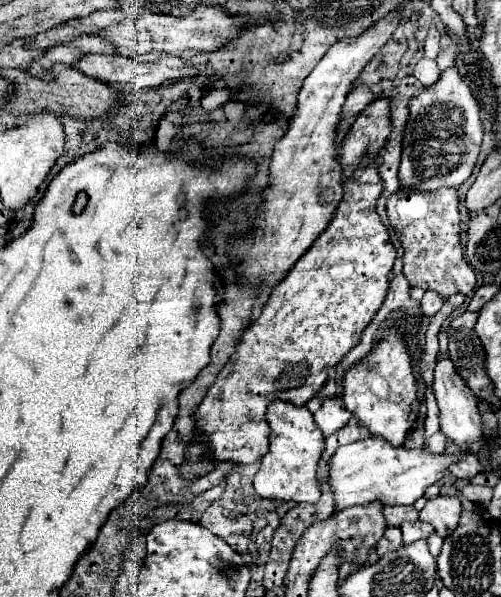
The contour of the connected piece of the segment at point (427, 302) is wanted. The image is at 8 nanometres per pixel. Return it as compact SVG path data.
M425 291L423 299L421 299L421 307L423 307L423 313L425 313L427 317L433 317L433 315L441 309L441 305L443 305L443 299L441 299L439 293L435 293L435 291Z

